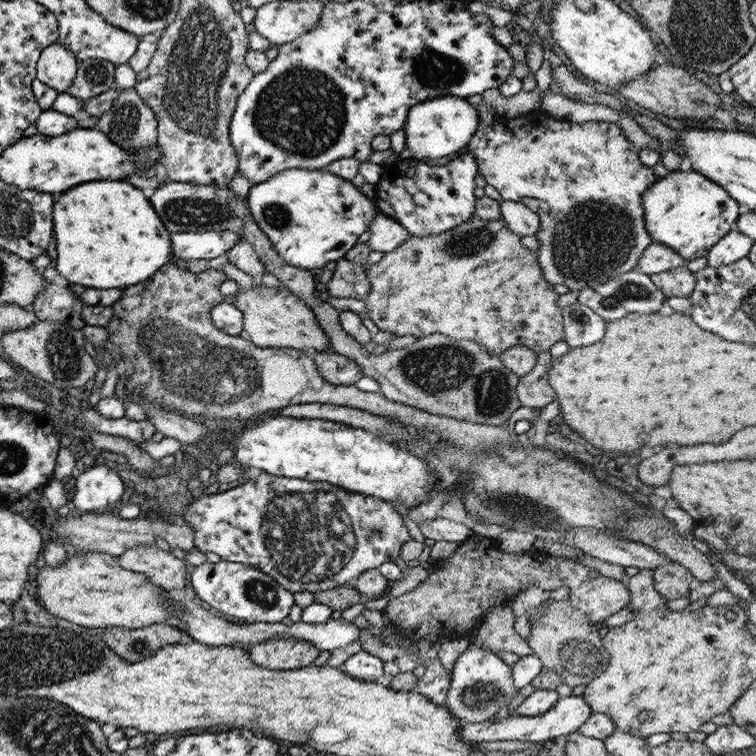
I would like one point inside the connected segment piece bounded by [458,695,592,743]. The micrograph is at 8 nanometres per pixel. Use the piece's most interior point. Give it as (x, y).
(564, 717)

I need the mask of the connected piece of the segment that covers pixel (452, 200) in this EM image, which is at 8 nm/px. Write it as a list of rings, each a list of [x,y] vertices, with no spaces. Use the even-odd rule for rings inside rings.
[[[461,151],[445,166],[427,166],[425,160],[417,160],[415,164],[423,182],[375,184],[372,201],[378,212],[393,218],[410,236],[433,236],[467,222],[474,214],[476,201],[473,188],[477,165],[471,153]]]

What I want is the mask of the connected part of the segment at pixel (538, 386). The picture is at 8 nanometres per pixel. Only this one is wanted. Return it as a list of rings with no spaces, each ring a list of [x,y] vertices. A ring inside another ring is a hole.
[[[541,351],[537,354],[533,368],[525,376],[518,377],[515,392],[520,406],[541,409],[545,404],[553,402],[555,394],[549,386],[547,374],[549,363],[549,351]]]

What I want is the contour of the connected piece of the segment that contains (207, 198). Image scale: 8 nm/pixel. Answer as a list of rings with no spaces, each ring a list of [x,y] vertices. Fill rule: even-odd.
[[[167,180],[155,188],[148,201],[169,233],[228,230],[239,234],[246,221],[246,214],[250,214],[246,199],[238,199],[231,184],[226,187],[208,187]]]

